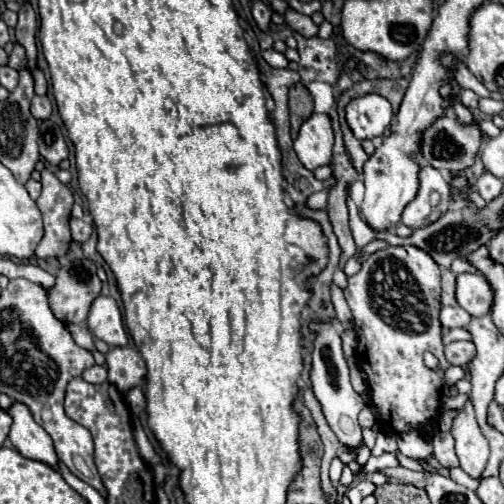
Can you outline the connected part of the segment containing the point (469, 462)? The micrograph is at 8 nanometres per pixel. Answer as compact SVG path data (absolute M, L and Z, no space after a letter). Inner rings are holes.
M467 400L467 404L453 418L451 434L455 438L455 452L459 456L461 468L469 476L481 478L481 472L489 458L489 444L487 444L485 436L481 434L481 428L475 420L471 400Z

